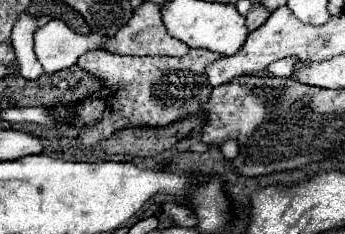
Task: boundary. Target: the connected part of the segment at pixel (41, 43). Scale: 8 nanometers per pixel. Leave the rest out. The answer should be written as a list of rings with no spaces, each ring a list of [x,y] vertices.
[[[50,20],[36,30],[34,52],[46,72],[58,72],[74,66],[78,56],[90,50],[100,50],[104,40],[102,34],[76,34],[62,20]]]

